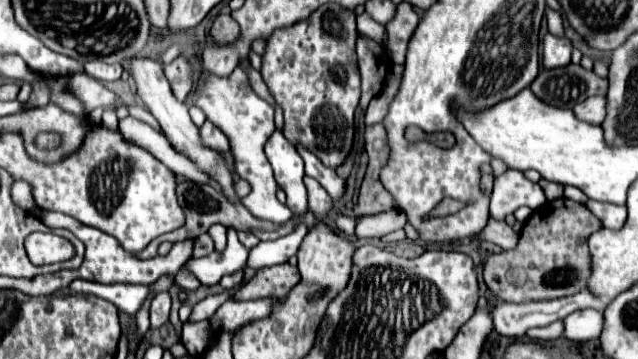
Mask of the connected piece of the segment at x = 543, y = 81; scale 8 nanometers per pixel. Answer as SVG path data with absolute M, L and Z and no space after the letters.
M570 63L568 67L558 67L556 73L542 69L530 85L530 91L548 105L574 109L590 95L606 95L606 87L606 79L600 79L592 71Z

